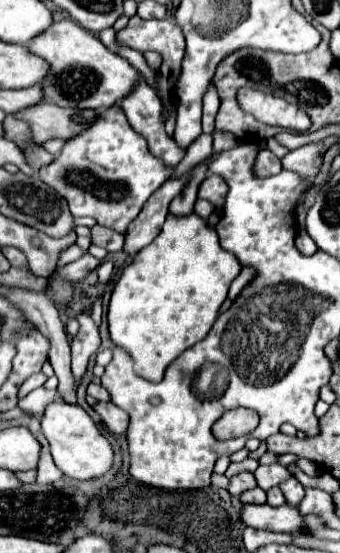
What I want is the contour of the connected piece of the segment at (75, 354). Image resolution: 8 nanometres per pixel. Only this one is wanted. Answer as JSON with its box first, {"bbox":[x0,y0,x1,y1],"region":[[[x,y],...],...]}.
{"bbox":[71,310,101,386],"region":[[[83,310],[77,314],[77,320],[81,324],[79,334],[73,338],[71,342],[71,370],[73,370],[73,378],[75,384],[79,386],[83,374],[87,372],[91,354],[97,354],[101,338],[99,338],[99,330],[91,320],[89,310]]]}

